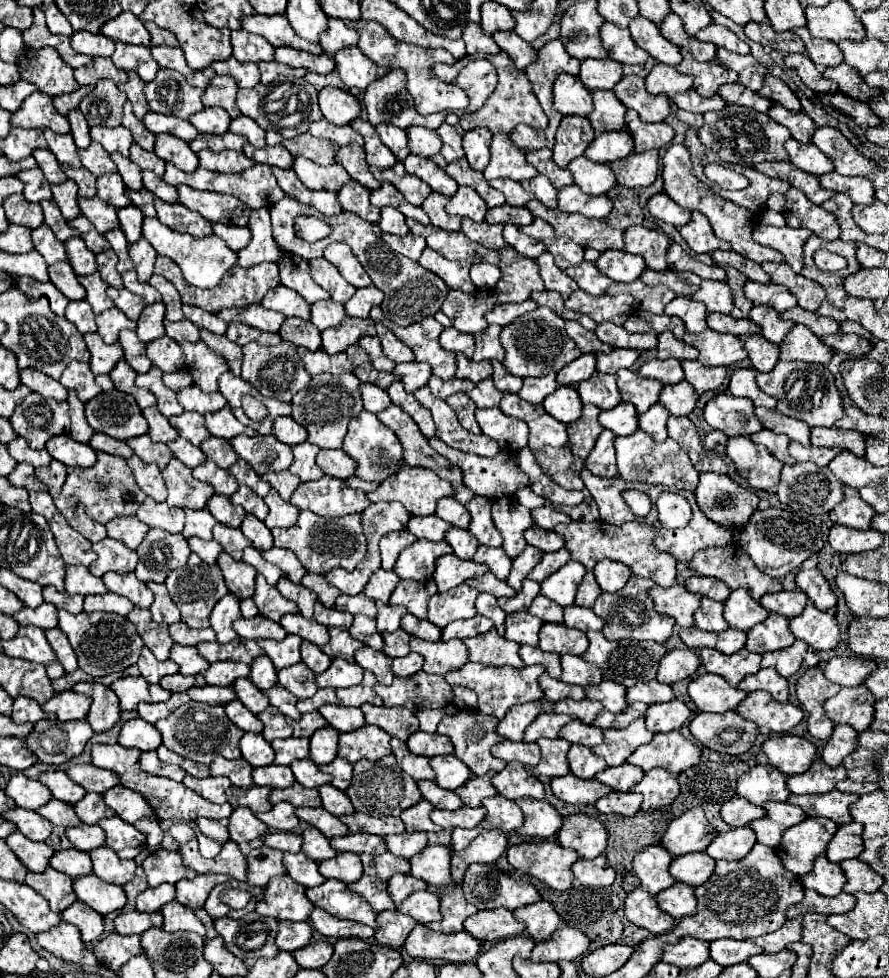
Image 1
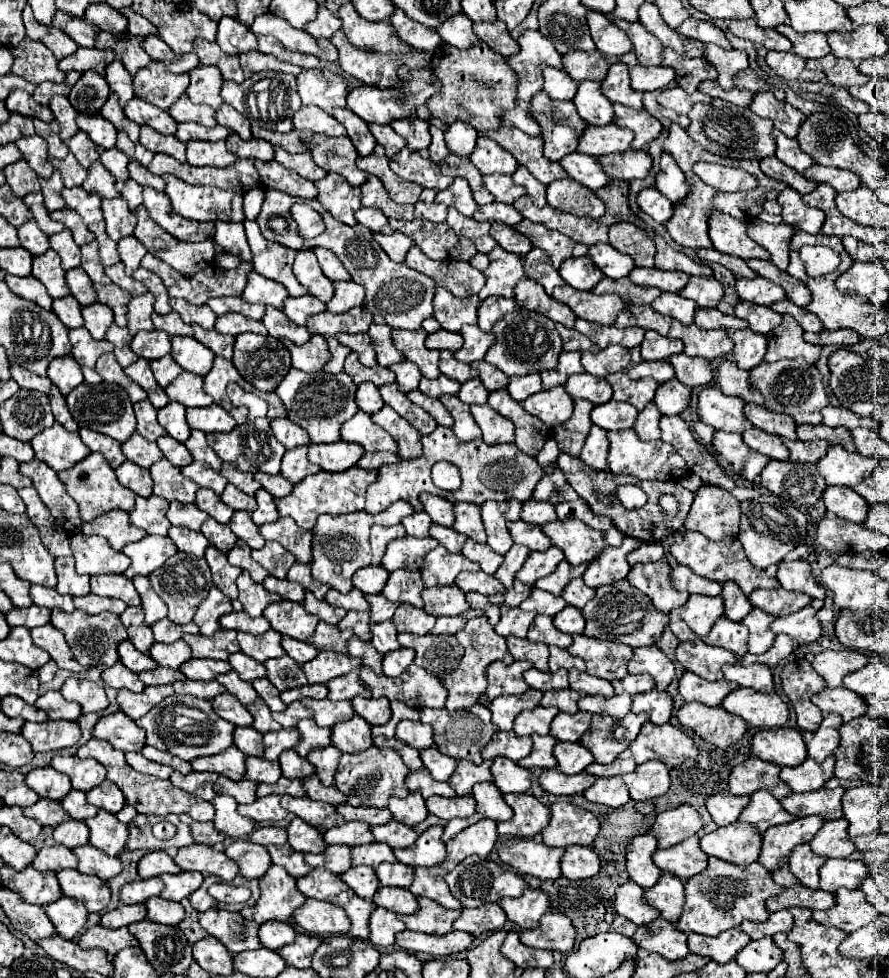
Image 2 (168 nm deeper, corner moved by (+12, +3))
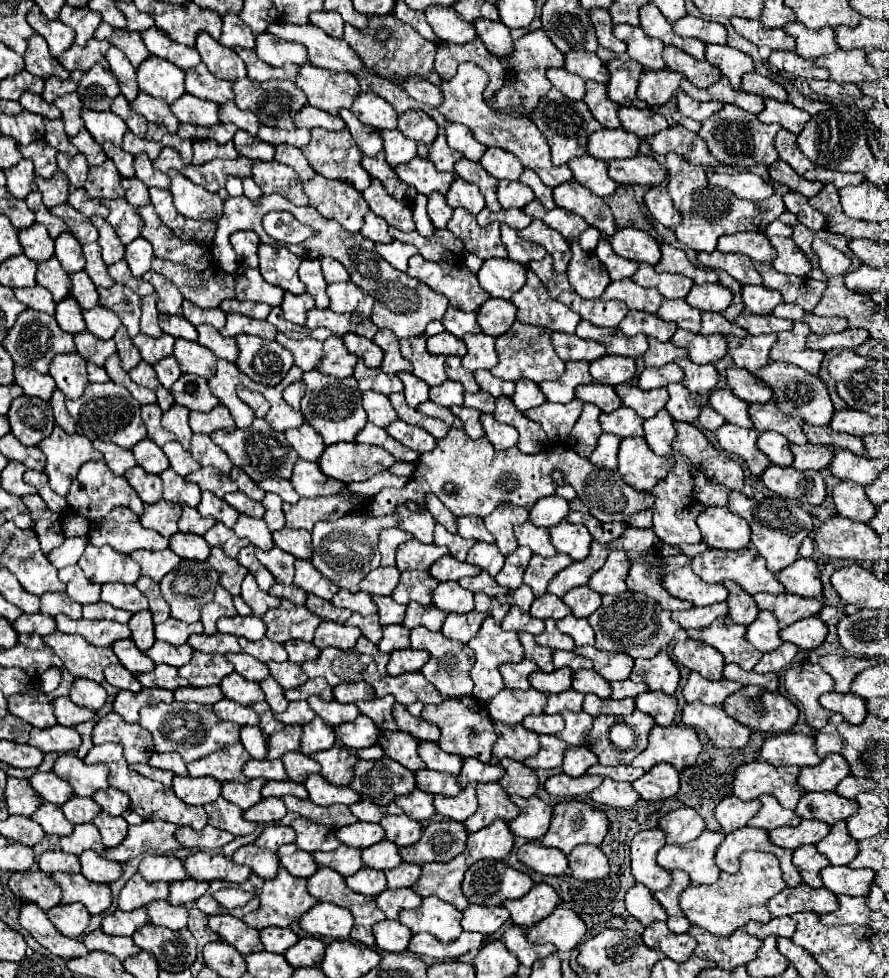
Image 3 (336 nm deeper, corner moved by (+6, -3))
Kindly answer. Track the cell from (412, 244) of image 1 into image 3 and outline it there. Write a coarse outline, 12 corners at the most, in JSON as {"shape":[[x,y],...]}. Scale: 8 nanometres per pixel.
{"shape":[[391,241],[375,251],[399,271],[407,271],[413,245]]}

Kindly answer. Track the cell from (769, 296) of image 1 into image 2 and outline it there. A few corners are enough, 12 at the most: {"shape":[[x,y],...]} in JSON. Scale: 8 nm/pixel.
{"shape":[[765,277],[737,279],[739,299],[771,305],[785,291]]}

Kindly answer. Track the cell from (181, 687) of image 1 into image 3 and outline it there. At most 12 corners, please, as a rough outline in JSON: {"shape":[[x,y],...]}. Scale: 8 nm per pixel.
{"shape":[[155,665],[149,673],[137,673],[143,687],[175,691],[187,685],[171,665]]}

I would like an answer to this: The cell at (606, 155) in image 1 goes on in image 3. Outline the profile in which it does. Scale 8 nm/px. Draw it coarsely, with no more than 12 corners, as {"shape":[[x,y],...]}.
{"shape":[[621,127],[589,137],[589,155],[603,161],[639,153],[641,139]]}

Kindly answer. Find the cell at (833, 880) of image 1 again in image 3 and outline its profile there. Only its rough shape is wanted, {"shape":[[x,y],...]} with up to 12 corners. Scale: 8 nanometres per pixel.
{"shape":[[815,845],[797,847],[793,865],[811,887],[823,887],[819,871],[829,865]]}

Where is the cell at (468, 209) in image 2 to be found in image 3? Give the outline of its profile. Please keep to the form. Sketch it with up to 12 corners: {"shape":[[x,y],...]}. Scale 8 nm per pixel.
{"shape":[[455,177],[447,203],[479,213],[485,199],[477,185]]}

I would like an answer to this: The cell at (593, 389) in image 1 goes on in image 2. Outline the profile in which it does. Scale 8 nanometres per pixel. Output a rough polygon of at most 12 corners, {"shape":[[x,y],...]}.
{"shape":[[571,375],[565,389],[571,399],[593,405],[607,403],[613,395],[603,377]]}

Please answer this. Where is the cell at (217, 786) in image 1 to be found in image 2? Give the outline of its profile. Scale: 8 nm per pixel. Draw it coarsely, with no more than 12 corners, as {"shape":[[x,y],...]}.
{"shape":[[173,771],[171,783],[203,801],[217,793],[217,773],[181,775]]}

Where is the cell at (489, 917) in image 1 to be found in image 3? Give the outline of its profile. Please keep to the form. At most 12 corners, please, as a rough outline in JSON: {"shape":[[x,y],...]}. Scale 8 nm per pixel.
{"shape":[[469,905],[463,929],[495,933],[509,919],[503,905]]}

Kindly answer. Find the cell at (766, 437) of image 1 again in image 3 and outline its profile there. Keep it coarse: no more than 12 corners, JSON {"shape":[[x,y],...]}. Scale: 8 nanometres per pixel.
{"shape":[[765,431],[757,445],[771,463],[789,467],[793,453],[781,433]]}

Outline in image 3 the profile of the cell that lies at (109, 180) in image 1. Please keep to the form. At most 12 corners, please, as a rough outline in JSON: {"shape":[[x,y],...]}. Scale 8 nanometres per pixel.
{"shape":[[113,161],[91,167],[85,181],[89,197],[123,197]]}

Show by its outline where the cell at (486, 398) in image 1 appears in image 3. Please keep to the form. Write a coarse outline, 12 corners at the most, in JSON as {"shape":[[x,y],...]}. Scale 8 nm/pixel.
{"shape":[[465,393],[465,405],[481,413],[493,413],[495,397],[491,393]]}

